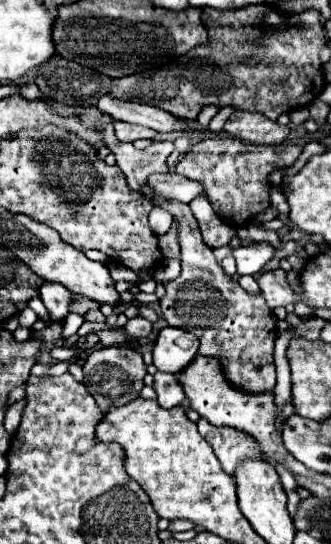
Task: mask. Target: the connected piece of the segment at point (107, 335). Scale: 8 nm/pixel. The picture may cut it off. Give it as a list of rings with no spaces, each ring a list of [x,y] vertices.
[[[98,330],[98,338],[104,346],[110,346],[110,344],[122,344],[128,340],[128,336],[122,332],[122,330]]]

